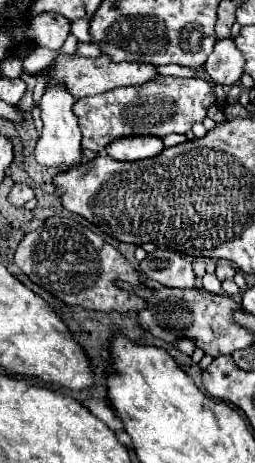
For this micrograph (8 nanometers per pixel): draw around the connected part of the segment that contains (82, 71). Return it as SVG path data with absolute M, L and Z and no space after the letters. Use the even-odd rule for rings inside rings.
M58 55L52 61L52 75L50 83L64 83L66 89L76 97L88 97L88 95L98 95L106 93L116 87L126 87L126 85L144 85L146 81L156 79L160 73L156 67L148 63L112 63L106 55L100 55L96 59L90 57L76 57L76 55Z

